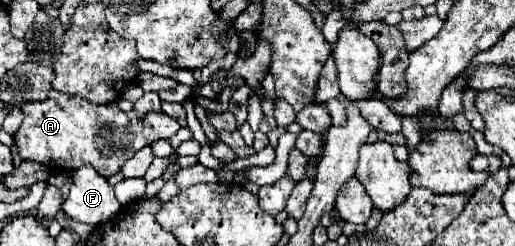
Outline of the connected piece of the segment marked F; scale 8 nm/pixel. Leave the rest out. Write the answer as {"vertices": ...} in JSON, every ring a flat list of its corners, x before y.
{"vertices":[[83,165,73,173,73,185,63,211,79,223,101,225,117,215,121,203,115,197,113,185,101,177,93,165]]}

